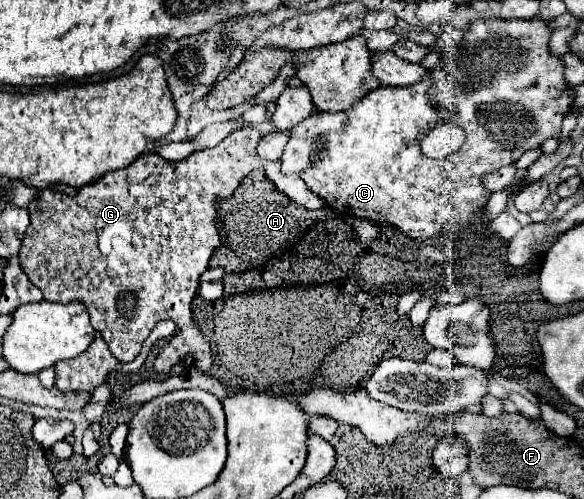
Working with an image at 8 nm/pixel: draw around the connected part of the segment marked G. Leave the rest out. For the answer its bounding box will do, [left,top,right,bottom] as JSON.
[20,128,324,374]

